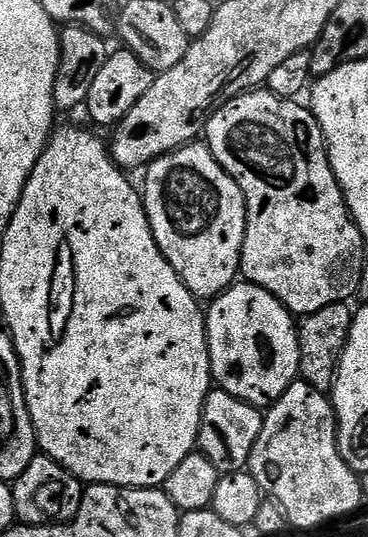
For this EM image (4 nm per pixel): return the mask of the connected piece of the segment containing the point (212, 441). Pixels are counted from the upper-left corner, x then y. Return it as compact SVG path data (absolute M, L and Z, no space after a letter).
M215 387L204 402L198 448L220 474L241 472L249 465L252 446L256 446L256 438L260 438L262 418L263 413L255 405Z

